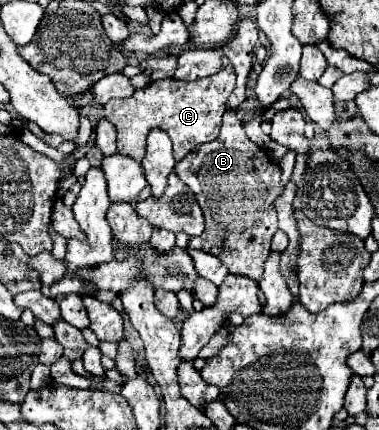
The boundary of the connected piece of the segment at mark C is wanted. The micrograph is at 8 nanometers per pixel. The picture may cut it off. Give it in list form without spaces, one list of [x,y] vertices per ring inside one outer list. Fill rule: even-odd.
[[[225,61],[221,71],[201,81],[177,81],[161,79],[151,81],[147,87],[137,89],[127,99],[111,99],[105,105],[105,119],[117,129],[117,151],[121,155],[141,161],[146,153],[146,138],[151,129],[163,129],[173,141],[175,161],[181,161],[191,149],[201,143],[217,139],[221,129],[221,117],[225,113],[225,101],[235,89],[233,65]]]

